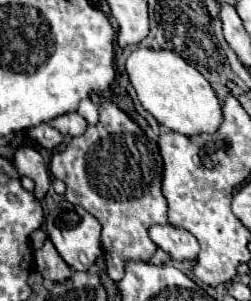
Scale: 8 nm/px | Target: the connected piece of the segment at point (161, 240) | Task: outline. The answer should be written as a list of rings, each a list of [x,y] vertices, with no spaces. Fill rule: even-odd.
[[[156,225],[150,229],[150,239],[166,251],[174,261],[196,261],[198,257],[198,241],[186,229],[174,225]]]

